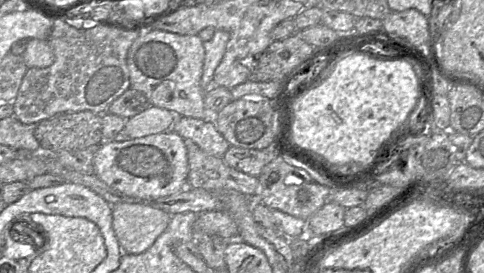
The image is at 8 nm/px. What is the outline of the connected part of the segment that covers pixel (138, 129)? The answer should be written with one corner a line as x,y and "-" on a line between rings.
157,106
127,119
124,133
131,139
141,138
166,131
173,122
172,112

